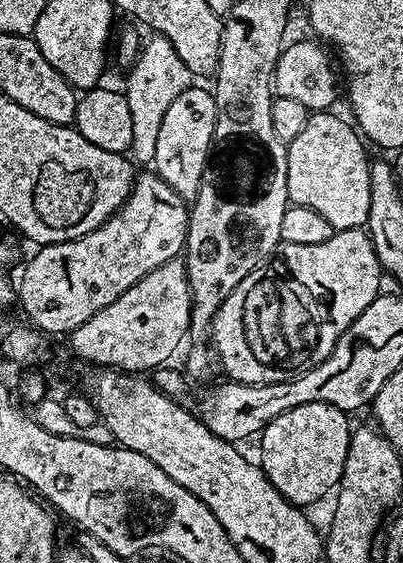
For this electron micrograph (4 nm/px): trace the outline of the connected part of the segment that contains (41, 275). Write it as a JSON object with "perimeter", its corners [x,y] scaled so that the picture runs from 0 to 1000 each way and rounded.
{"perimeter":[[[382,304],[342,314],[320,352],[295,375],[278,380],[241,409],[159,433],[109,433],[67,469],[57,492],[42,497],[42,540],[57,545],[65,567],[99,591],[156,590],[174,593],[201,572],[221,572],[241,551],[261,551],[270,536],[290,536],[320,508],[350,501],[360,487],[390,480],[409,465],[437,460],[464,439],[464,385],[469,362]]]}

